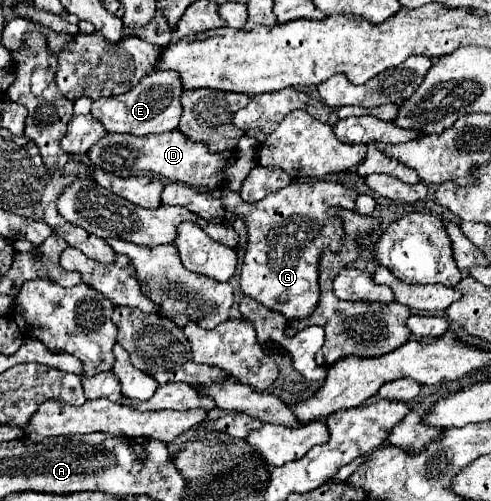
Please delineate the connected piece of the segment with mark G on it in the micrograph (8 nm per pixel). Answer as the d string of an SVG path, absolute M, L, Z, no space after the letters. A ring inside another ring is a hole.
M291 183L289 187L269 193L257 203L245 203L235 191L223 189L221 203L227 211L237 213L249 233L247 253L241 269L241 289L245 295L257 299L261 305L285 315L287 319L309 317L319 299L317 263L321 251L341 251L343 225L339 217L331 217L329 207L353 209L357 191L341 183Z

